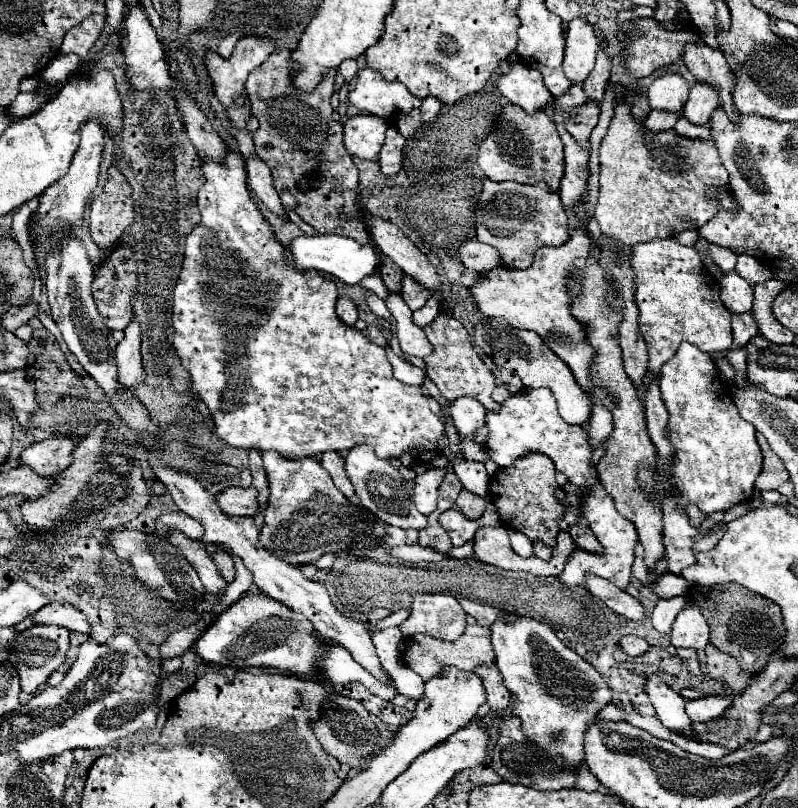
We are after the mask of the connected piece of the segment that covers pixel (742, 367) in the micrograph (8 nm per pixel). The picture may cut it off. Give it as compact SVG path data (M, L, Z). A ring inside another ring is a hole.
M742 348L742 350L736 350L736 352L728 352L726 354L726 358L728 358L728 362L736 368L736 372L738 372L738 376L736 376L736 384L740 384L740 382L744 382L744 376L746 376L746 348Z

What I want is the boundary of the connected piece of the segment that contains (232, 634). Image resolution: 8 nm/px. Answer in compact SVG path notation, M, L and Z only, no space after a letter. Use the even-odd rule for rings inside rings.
M244 594L236 604L224 610L220 618L198 638L194 650L210 664L236 666L236 668L258 666L268 670L292 672L292 674L312 674L314 670L318 670L336 684L358 681L366 688L382 688L370 692L387 701L398 694L398 690L392 684L384 684L382 680L370 680L376 678L350 654L344 654L342 646L332 646L332 648L324 646L314 634L314 626L310 626L310 622L306 622L302 614L294 614L292 610L286 610L280 602L266 598L266 594ZM344 672L346 676L350 676L350 680L336 678L336 676L344 676Z

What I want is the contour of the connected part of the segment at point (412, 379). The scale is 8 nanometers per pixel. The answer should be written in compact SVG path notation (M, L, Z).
M388 346L386 348L388 352L388 358L390 358L390 364L394 368L394 376L398 380L402 380L404 384L418 384L422 386L424 384L424 378L426 378L426 372L422 368L416 368L412 364L408 364L406 360L402 360L398 354L394 354L394 350Z

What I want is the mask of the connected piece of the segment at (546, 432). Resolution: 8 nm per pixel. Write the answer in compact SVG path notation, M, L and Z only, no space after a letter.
M526 388L524 392L518 392L516 396L508 398L502 404L500 412L488 412L486 424L490 428L488 440L486 440L486 452L500 468L510 466L522 454L544 452L556 464L556 470L566 474L567 480L582 491L584 504L580 512L590 524L590 530L594 532L598 542L602 544L602 552L600 554L589 553L576 546L562 574L558 574L558 580L566 586L586 588L586 574L593 573L600 578L614 582L618 588L626 590L632 578L630 568L634 562L634 546L638 542L636 526L628 518L618 514L618 510L614 508L612 496L604 490L602 482L598 480L596 464L591 463L592 446L590 446L590 436L586 428L564 422L556 410L556 400L552 392L546 388L538 388L538 390Z

